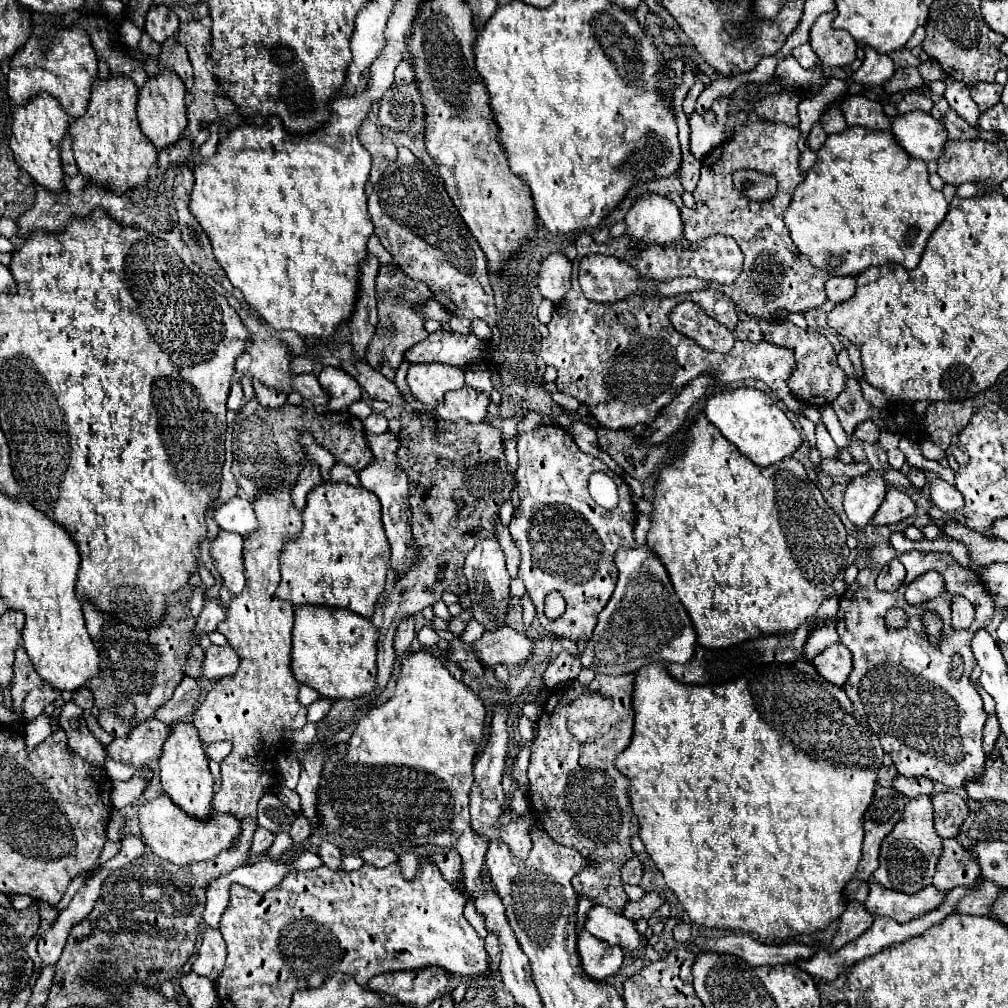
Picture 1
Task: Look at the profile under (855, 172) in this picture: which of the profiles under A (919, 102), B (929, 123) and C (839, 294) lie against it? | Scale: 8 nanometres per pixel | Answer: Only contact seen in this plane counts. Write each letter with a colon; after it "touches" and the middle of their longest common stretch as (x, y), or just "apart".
A: apart
B: touches (904, 149)
C: touches (844, 276)

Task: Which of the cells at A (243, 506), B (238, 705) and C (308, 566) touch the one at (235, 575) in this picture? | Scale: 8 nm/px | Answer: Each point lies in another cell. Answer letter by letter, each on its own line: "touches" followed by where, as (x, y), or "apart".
A: touches (233, 532)
B: touches (244, 568)
C: apart

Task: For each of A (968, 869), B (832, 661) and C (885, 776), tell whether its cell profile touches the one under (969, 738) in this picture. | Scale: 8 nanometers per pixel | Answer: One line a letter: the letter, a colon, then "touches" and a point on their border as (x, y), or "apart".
A: apart
B: touches (851, 659)
C: touches (896, 768)

